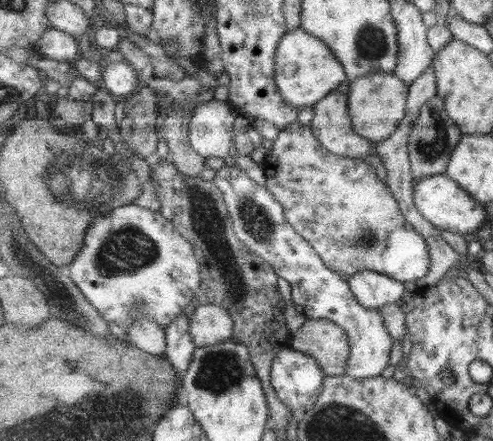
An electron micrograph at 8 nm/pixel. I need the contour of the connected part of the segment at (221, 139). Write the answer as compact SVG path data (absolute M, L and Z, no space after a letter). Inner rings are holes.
M226 100L200 104L191 124L191 146L206 158L228 158L234 140L236 116Z

